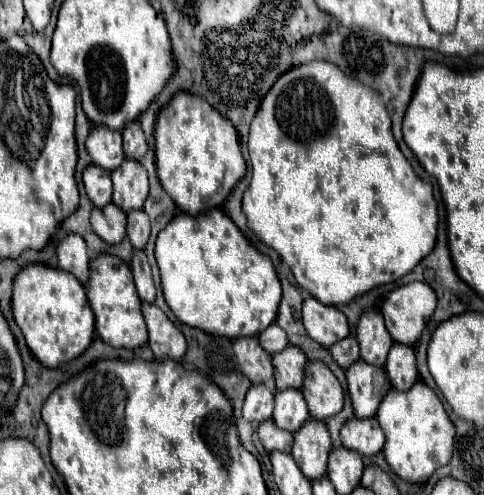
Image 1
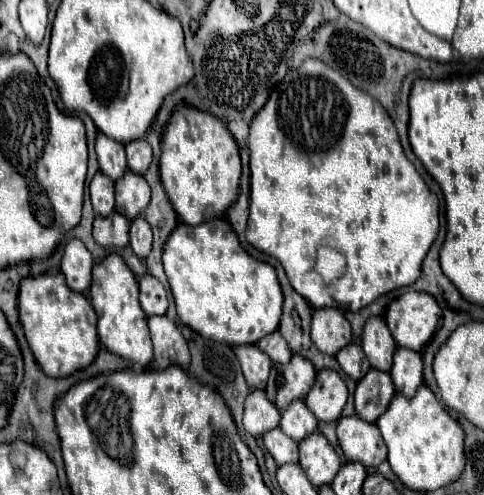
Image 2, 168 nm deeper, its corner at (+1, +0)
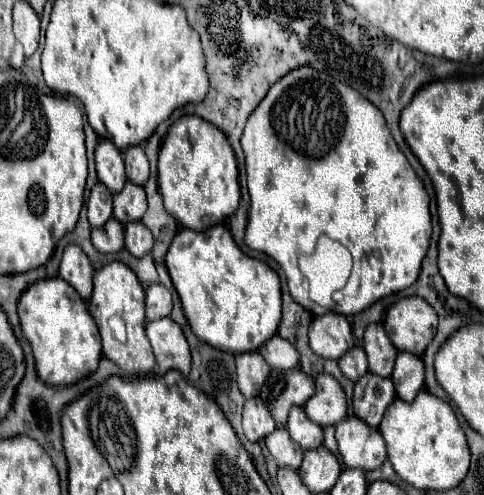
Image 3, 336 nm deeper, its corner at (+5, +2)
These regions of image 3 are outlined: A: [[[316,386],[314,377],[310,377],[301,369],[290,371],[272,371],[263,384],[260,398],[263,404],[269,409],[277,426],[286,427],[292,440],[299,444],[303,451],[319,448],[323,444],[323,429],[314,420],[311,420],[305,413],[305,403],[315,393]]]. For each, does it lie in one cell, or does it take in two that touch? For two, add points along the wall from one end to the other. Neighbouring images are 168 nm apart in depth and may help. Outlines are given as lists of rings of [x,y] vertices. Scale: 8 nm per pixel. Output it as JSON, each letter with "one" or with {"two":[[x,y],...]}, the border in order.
{"A":{"two":[[303,407],[294,405],[289,410],[286,426]]}}

